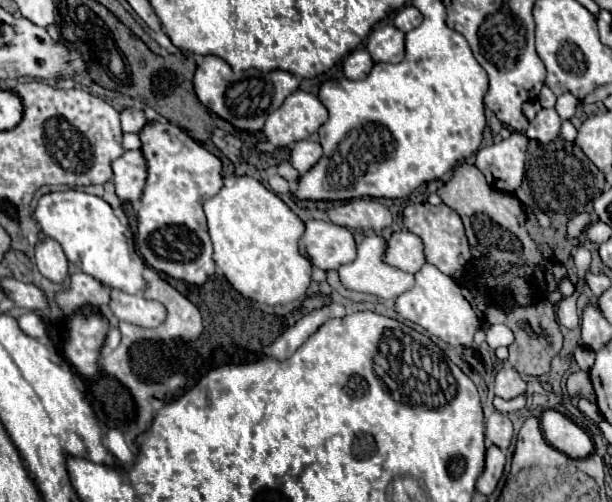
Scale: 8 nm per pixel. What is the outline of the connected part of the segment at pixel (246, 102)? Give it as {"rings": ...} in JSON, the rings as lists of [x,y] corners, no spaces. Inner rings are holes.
{"rings":[[[214,55],[204,57],[194,75],[194,89],[198,99],[212,113],[244,131],[260,131],[264,127],[266,117],[274,113],[284,103],[284,99],[298,89],[298,85],[300,85],[298,77],[290,75],[288,71],[270,71],[270,73],[248,71],[246,79],[236,79],[230,65]]]}

